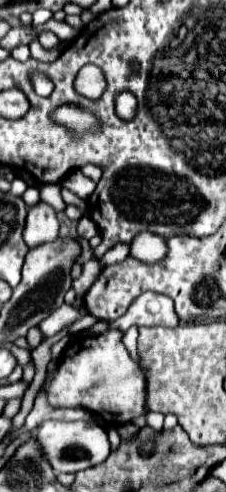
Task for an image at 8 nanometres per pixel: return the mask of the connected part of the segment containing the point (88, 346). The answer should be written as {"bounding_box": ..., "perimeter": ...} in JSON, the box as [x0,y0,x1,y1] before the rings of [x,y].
{"bounding_box":[44,331,146,425],"perimeter":[[[120,331],[88,335],[68,345],[52,379],[44,383],[52,407],[82,407],[106,423],[124,425],[144,413],[146,379],[138,363],[126,351]]]}

